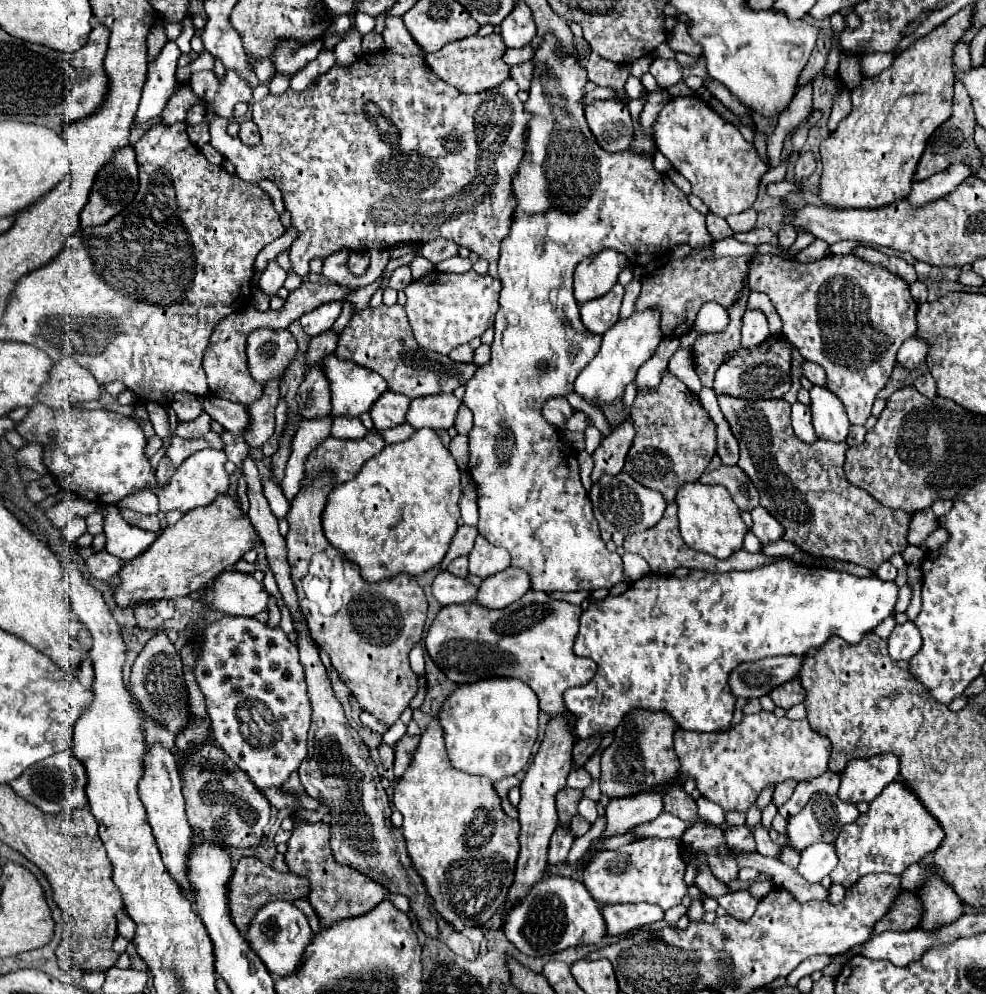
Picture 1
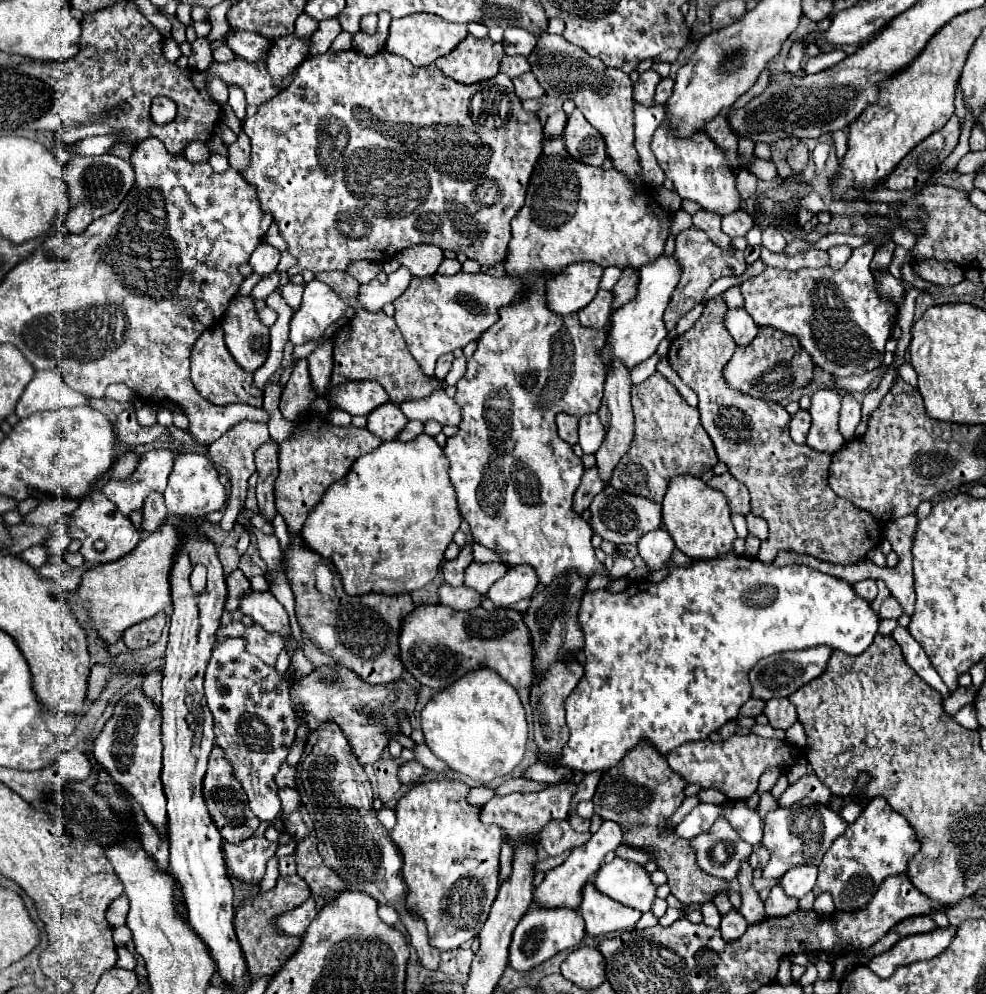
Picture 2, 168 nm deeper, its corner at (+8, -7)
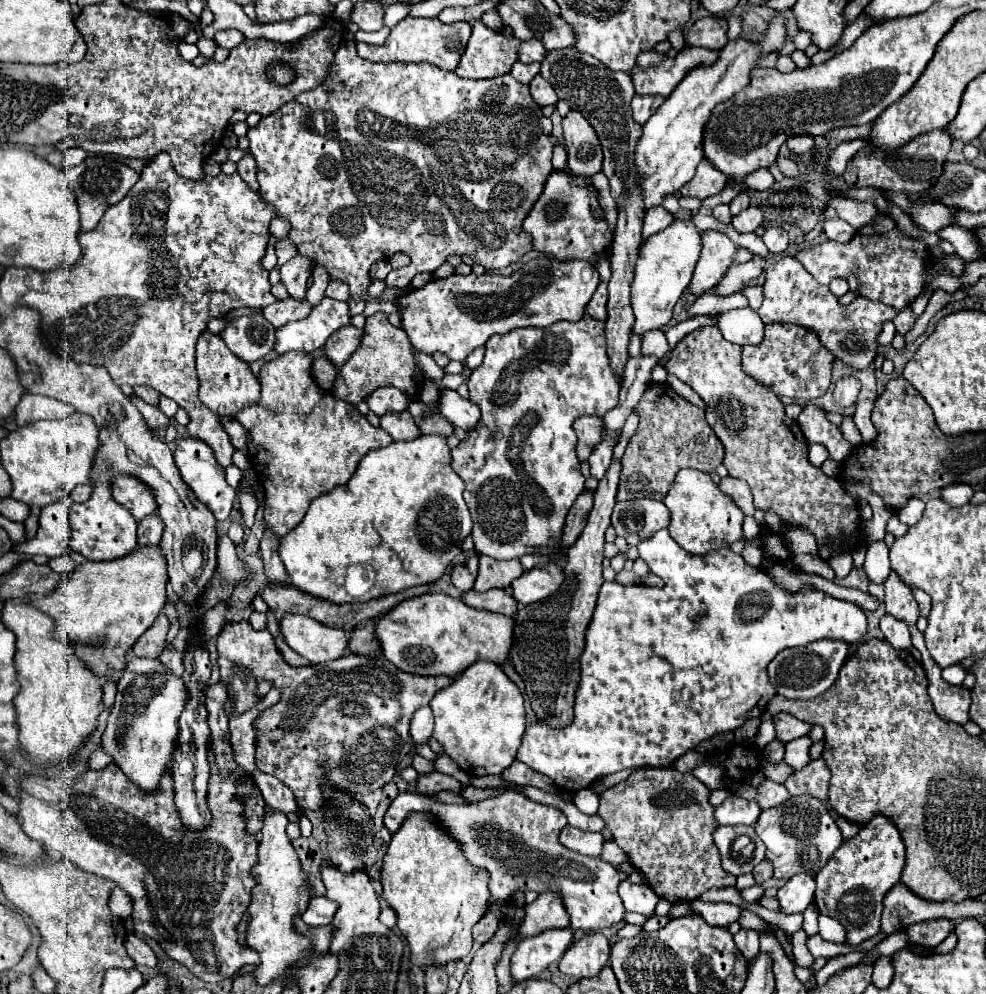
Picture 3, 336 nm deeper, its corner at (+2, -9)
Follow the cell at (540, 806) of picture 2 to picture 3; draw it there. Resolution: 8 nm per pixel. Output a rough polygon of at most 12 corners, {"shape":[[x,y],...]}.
{"shape":[[405,791],[383,819],[435,813],[491,903],[563,895],[575,931],[627,913],[615,867],[559,843],[567,817],[515,791],[447,805]]}

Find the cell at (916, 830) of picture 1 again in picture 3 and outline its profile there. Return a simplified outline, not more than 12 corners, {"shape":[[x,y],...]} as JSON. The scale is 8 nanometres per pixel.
{"shape":[[875,815],[817,873],[815,905],[857,947],[879,933],[905,845]]}

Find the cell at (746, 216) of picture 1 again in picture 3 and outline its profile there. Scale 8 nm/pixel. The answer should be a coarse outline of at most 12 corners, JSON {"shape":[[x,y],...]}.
{"shape":[[749,207],[731,225],[739,233],[753,233],[763,213]]}

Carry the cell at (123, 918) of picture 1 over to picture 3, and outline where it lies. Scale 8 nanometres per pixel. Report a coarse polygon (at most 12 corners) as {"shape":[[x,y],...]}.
{"shape":[[117,887],[109,907],[115,917],[127,919],[133,913],[133,899]]}

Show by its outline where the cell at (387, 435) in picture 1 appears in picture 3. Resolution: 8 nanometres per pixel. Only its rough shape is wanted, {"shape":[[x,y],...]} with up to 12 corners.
{"shape":[[413,401],[413,415],[421,435],[447,437],[453,425],[437,409],[427,411]]}

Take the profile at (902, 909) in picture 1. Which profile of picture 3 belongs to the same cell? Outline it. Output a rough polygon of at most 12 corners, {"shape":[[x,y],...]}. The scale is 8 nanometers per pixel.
{"shape":[[951,921],[915,923],[905,933],[911,943],[937,947],[953,929]]}

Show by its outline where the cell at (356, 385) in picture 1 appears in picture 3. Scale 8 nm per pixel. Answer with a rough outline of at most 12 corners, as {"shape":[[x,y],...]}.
{"shape":[[393,387],[375,389],[365,403],[375,415],[403,411],[411,397]]}

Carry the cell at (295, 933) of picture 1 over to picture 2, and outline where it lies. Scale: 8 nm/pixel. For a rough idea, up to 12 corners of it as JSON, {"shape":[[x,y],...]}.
{"shape":[[315,901],[287,911],[277,919],[277,929],[303,935],[319,915]]}

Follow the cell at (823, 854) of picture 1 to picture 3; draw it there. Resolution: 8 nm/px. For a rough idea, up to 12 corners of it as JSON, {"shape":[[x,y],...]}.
{"shape":[[791,877],[777,893],[783,913],[813,903],[815,879]]}

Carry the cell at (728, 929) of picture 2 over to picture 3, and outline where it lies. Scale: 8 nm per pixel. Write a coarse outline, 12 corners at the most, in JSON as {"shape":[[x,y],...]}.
{"shape":[[741,929],[737,949],[751,961],[759,953],[759,933]]}

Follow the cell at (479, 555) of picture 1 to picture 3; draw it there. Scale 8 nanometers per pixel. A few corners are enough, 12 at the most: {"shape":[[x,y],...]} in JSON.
{"shape":[[481,557],[475,591],[505,589],[521,563]]}

